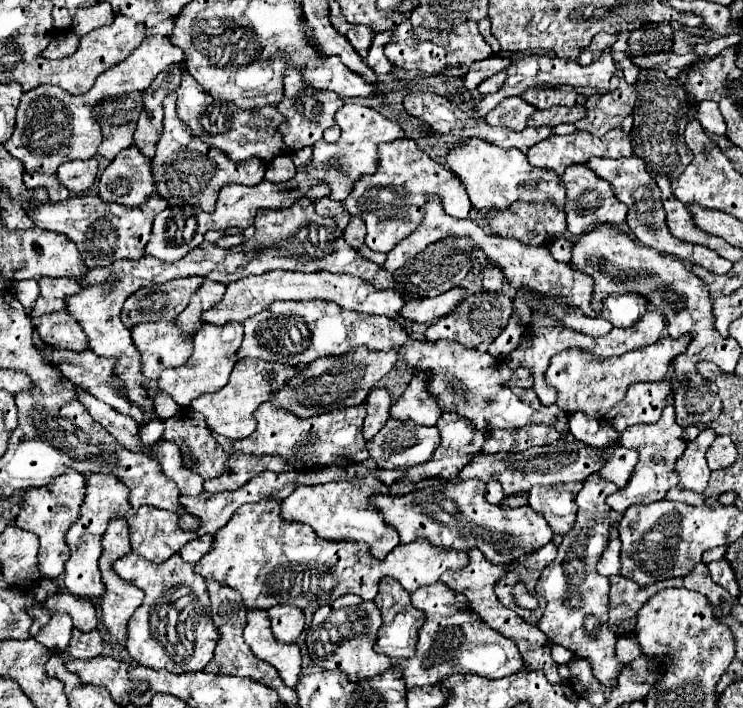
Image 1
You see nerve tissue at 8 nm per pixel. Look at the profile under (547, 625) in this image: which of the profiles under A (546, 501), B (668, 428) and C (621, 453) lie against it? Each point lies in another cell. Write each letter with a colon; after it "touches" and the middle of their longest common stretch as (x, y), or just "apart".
A: touches (576, 511)
B: touches (606, 499)
C: touches (608, 479)

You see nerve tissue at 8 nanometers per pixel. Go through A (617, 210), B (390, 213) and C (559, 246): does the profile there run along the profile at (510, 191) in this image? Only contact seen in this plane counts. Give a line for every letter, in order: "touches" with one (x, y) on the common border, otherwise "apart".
A: touches (564, 191)
B: touches (462, 182)
C: apart

